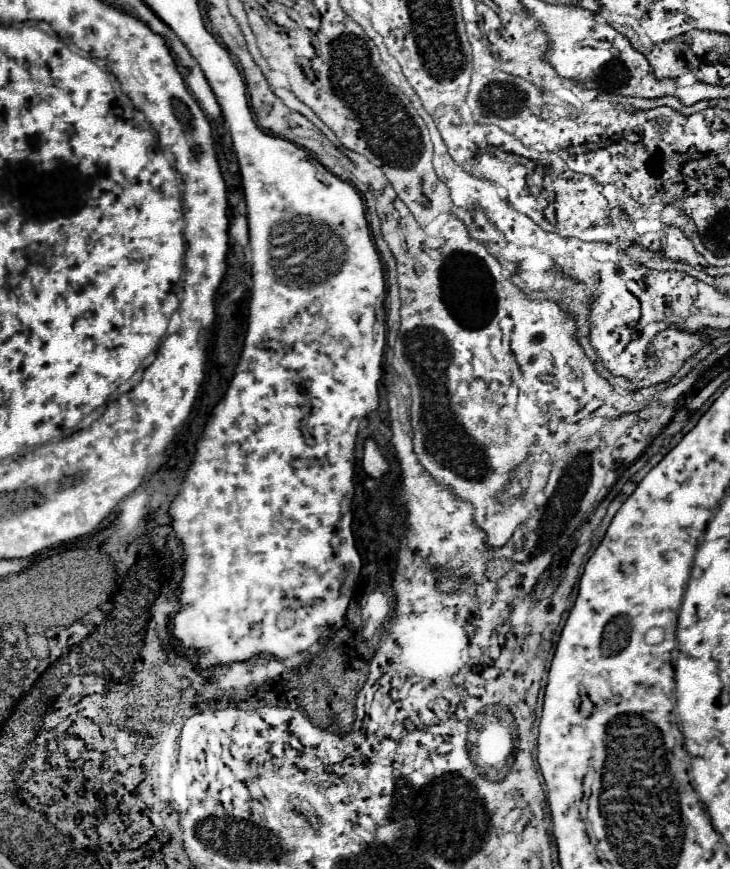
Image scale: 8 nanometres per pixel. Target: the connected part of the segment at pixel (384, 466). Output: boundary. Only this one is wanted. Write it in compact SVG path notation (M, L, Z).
M367 438L365 444L363 444L361 466L363 466L363 470L365 470L369 476L373 476L373 478L381 478L381 476L389 470L387 460L383 458L383 454L379 452L377 444L375 444L371 438Z

